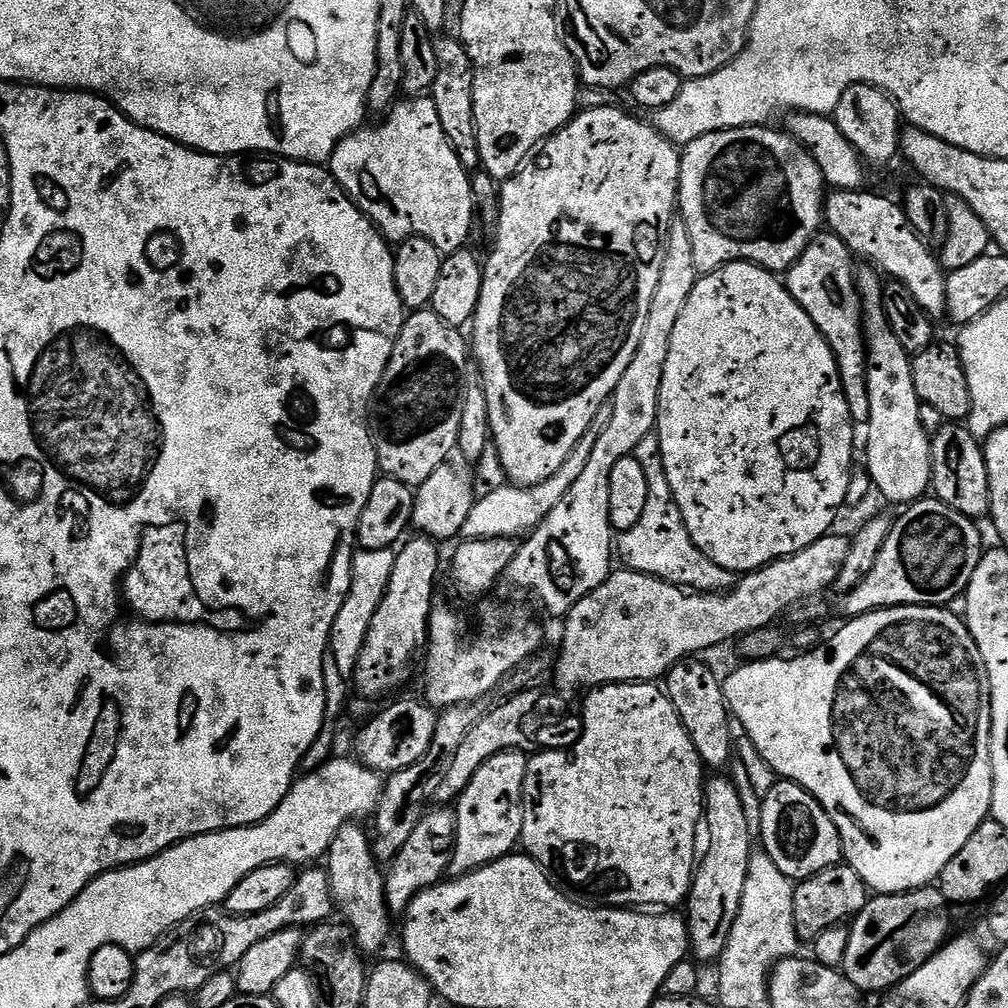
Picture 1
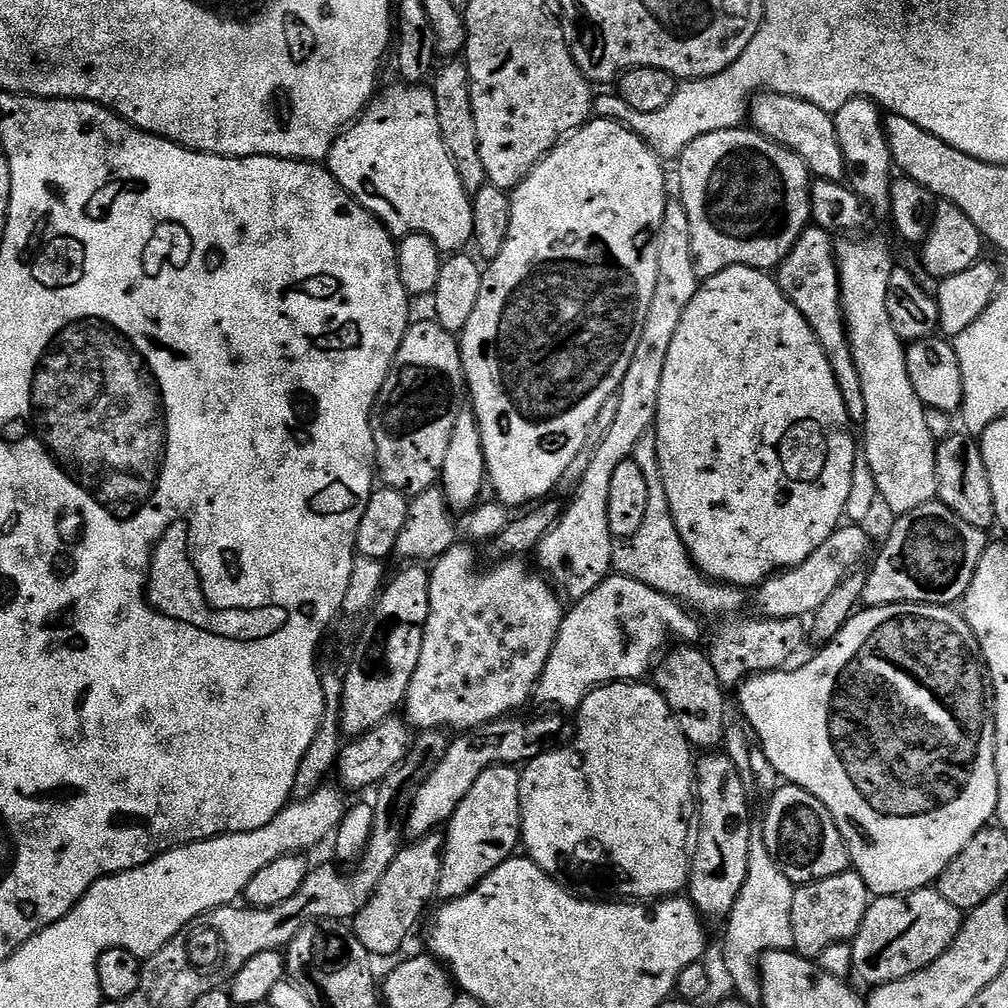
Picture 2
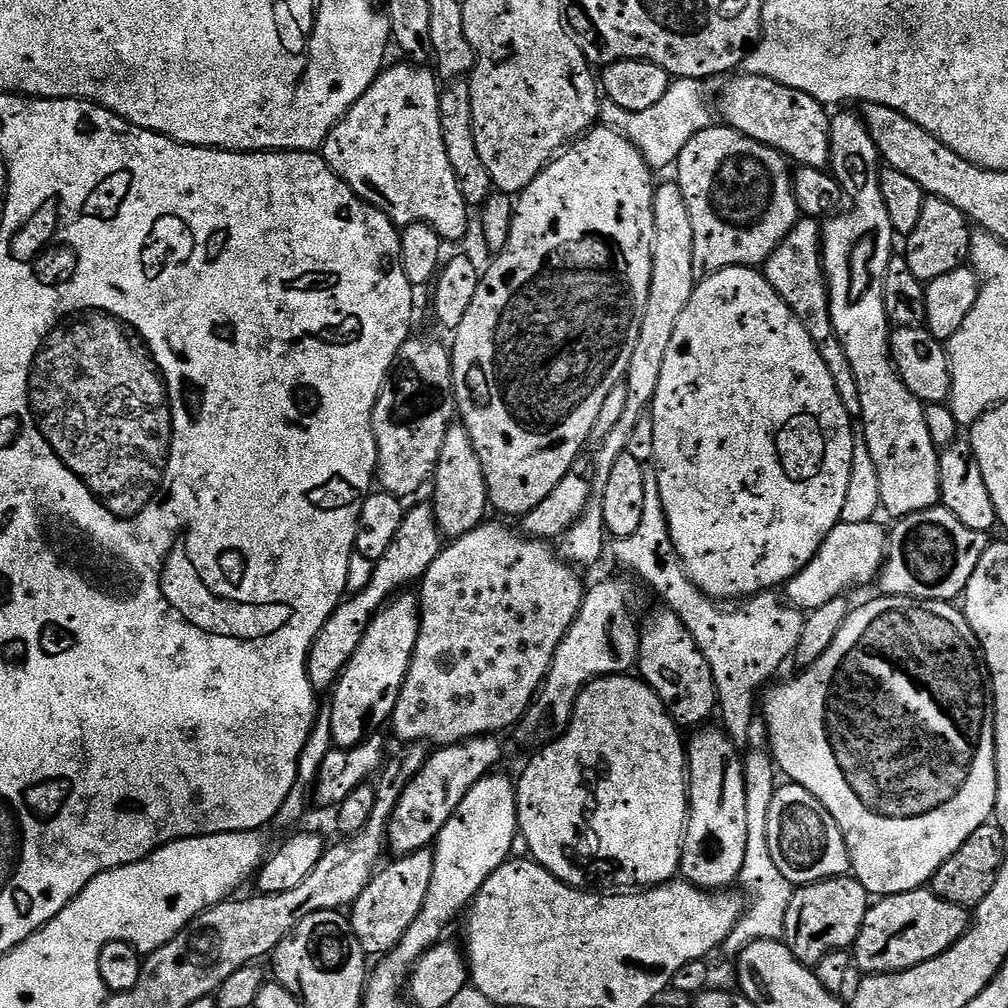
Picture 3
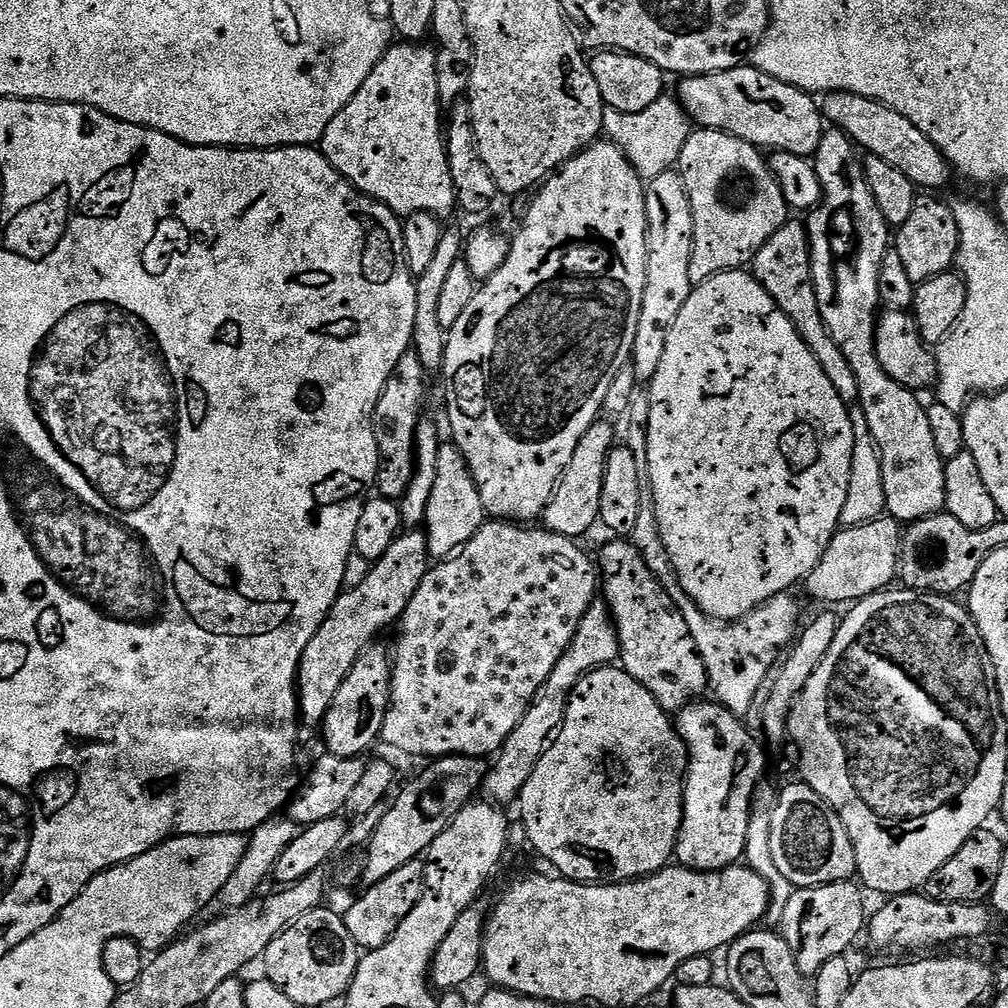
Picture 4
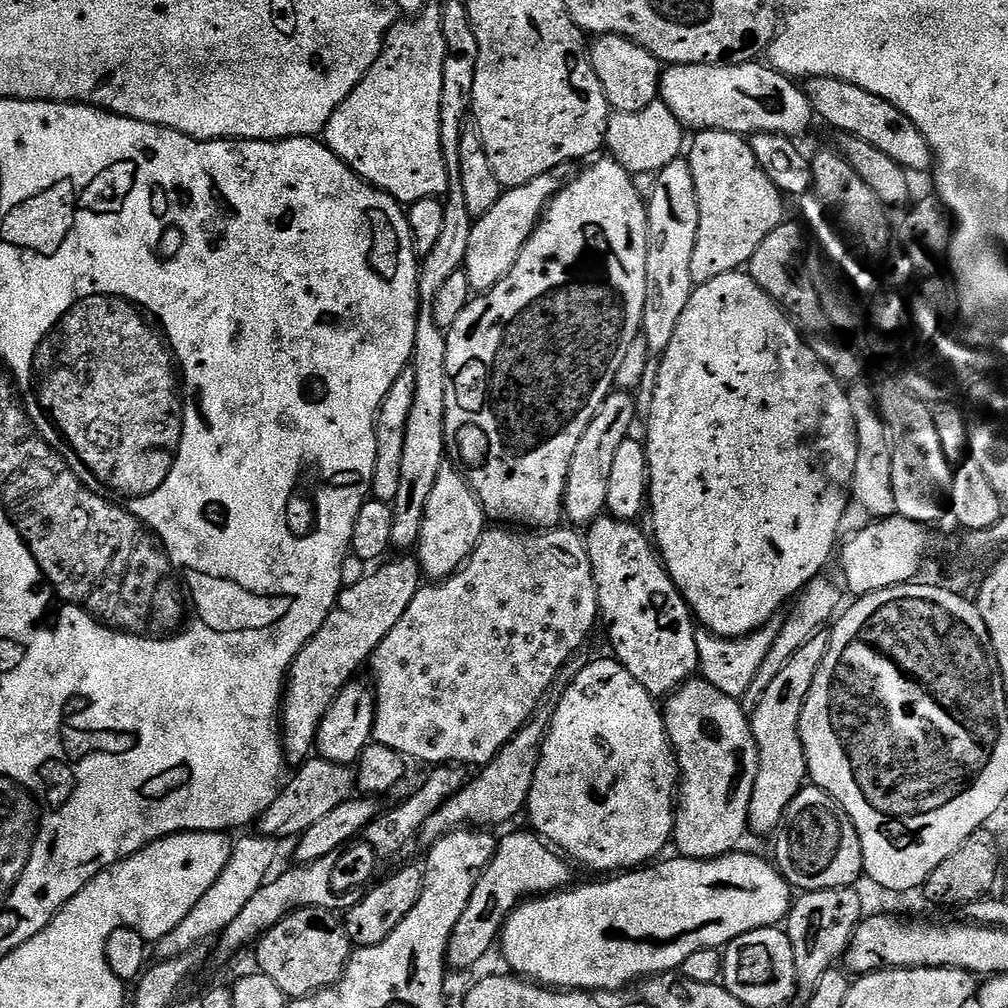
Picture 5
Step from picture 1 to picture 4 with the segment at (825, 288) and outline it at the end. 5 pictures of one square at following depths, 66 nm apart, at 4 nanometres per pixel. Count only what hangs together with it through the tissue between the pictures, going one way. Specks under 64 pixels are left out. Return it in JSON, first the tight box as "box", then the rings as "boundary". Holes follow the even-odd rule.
{"box":[750,218,858,401],"boundary":[[[790,218],[784,223],[778,234],[774,234],[774,238],[770,238],[770,242],[766,242],[762,250],[758,250],[758,254],[752,259],[750,272],[766,290],[766,294],[774,298],[782,314],[786,314],[786,318],[794,322],[802,339],[812,347],[814,358],[818,358],[822,370],[826,370],[826,378],[830,378],[834,390],[838,390],[844,401],[855,401],[858,382],[854,378],[854,370],[850,370],[850,362],[846,362],[846,354],[842,354],[838,342],[830,338],[830,330],[826,330],[826,322],[822,322],[822,310],[818,310],[818,294],[812,277],[812,251],[808,245],[805,221]]]}

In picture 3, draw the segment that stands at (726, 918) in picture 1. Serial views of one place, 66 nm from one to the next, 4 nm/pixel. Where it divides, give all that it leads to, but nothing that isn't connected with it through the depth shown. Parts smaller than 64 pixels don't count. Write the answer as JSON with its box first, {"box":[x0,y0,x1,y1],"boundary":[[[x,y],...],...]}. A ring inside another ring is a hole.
{"box":[679,727,746,890],"boundary":[[[701,727],[686,748],[690,815],[679,875],[696,888],[728,890],[739,881],[746,855],[745,757],[723,727],[712,727]]]}

